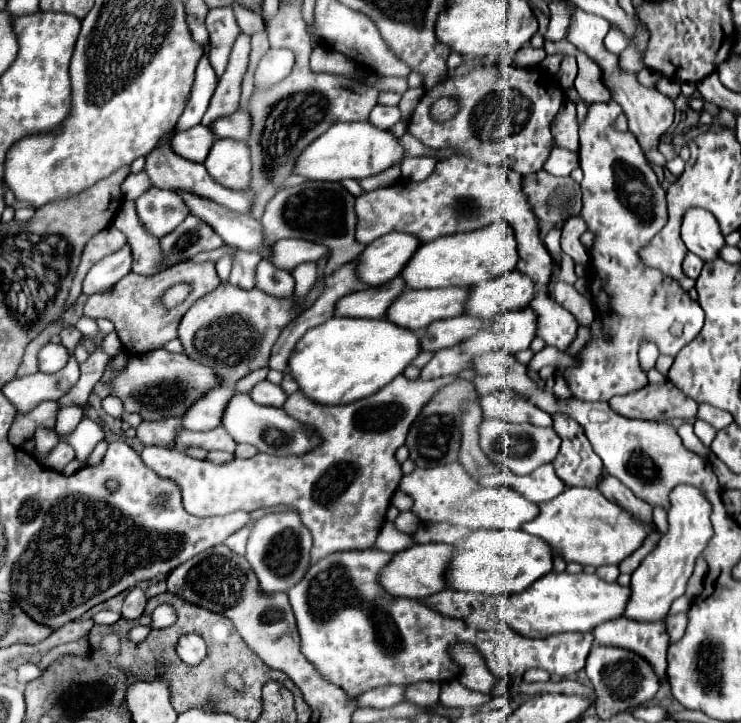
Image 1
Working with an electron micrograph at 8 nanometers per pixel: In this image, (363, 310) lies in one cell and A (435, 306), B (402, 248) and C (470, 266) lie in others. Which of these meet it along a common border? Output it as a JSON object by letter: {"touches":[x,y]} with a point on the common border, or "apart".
{"A":{"touches":[394,301]},"B":{"touches":[384,283]},"C":{"touches":[404,280]}}

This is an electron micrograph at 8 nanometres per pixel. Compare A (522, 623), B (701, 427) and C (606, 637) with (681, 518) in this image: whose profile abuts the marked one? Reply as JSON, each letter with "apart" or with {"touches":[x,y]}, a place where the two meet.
{"A":{"touches":[628,601]},"B":"apart","C":{"touches":[643,620]}}

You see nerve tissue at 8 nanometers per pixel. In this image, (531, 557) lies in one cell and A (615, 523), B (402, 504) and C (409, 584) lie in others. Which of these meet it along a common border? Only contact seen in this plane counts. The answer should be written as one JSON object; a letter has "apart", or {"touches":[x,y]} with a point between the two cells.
{"A":{"touches":[540,538]},"B":"apart","C":{"touches":[448,566]}}

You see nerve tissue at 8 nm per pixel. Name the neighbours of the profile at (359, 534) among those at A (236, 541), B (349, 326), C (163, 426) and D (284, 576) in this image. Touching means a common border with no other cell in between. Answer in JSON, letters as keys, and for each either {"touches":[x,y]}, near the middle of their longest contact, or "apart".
{"A":{"touches":[229,536]},"B":{"touches":[349,402]},"C":{"touches":[158,445]},"D":{"touches":[309,531]}}

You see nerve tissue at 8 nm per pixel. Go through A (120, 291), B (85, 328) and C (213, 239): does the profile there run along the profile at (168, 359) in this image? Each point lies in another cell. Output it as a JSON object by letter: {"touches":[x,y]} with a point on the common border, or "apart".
{"A":{"touches":[147,352]},"B":"apart","C":"apart"}

